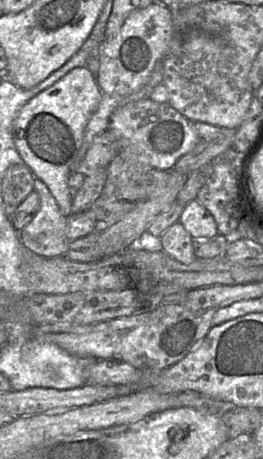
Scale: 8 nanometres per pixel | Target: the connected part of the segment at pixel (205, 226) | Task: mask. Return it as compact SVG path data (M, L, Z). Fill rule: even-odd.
M197 199L184 206L178 222L193 239L212 238L218 234L213 216Z

